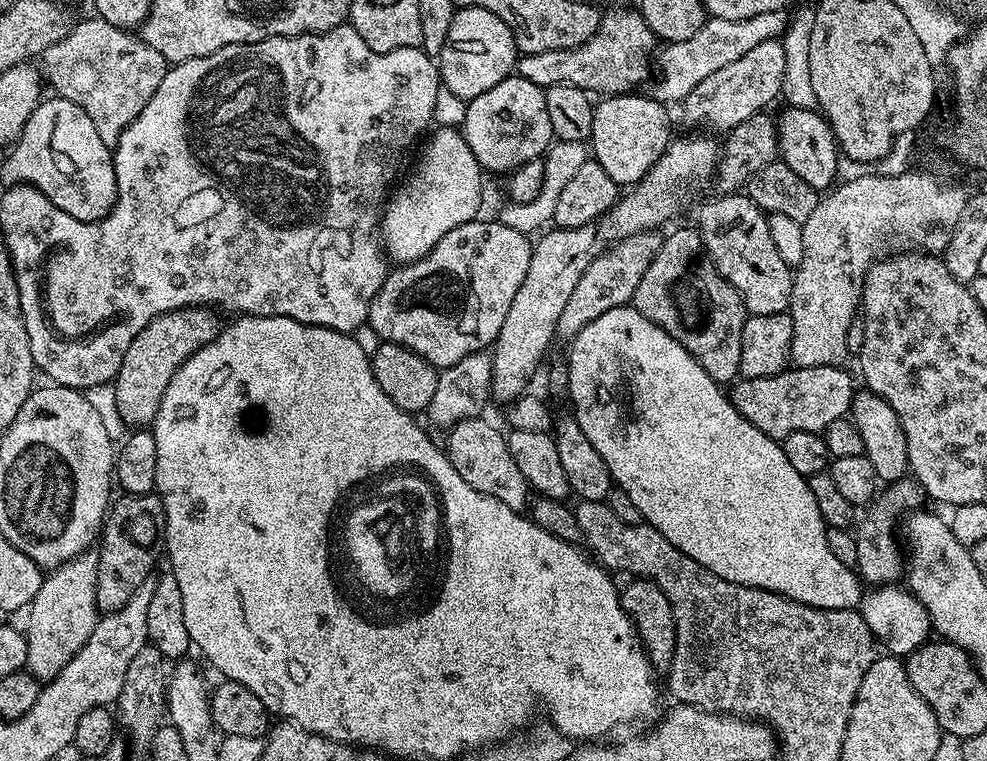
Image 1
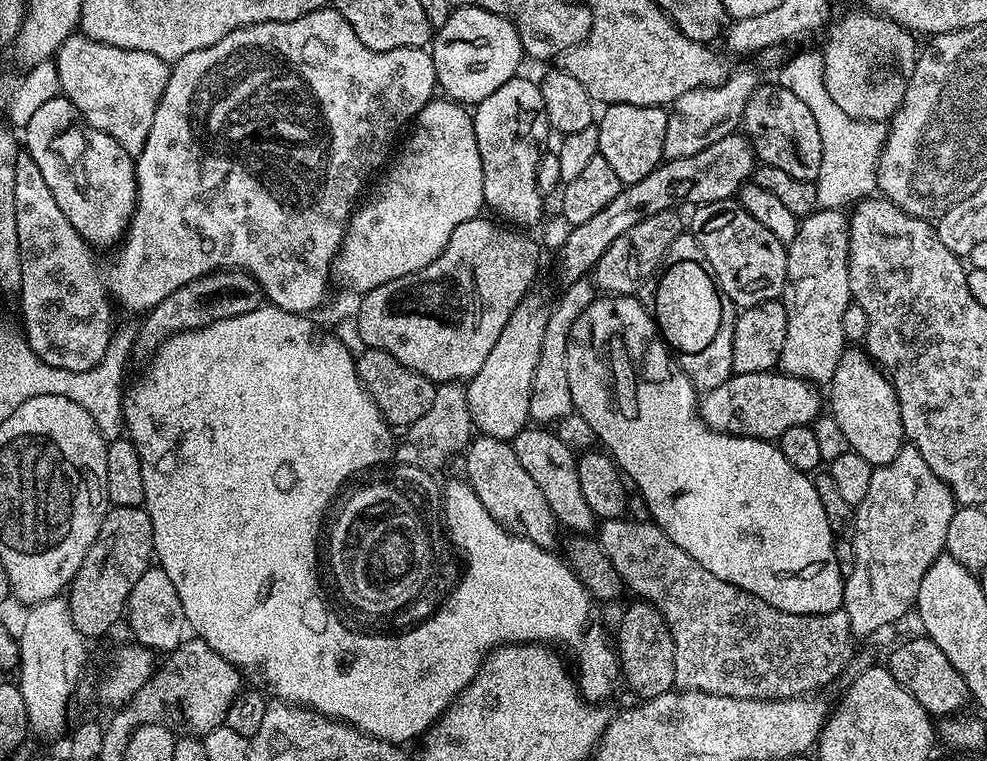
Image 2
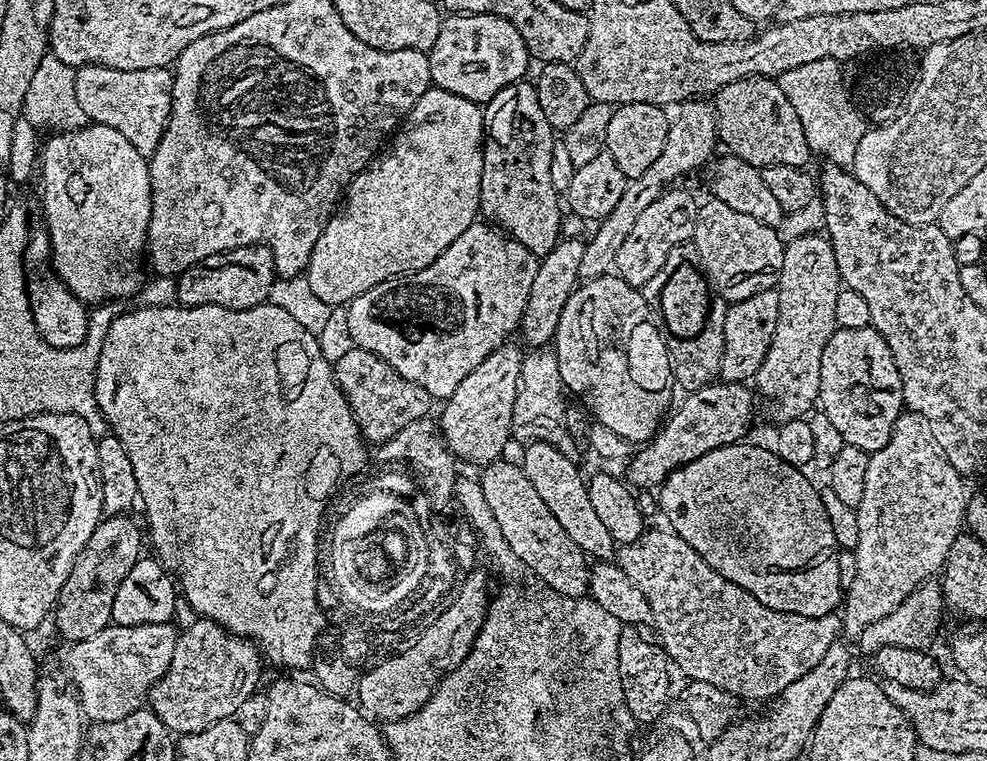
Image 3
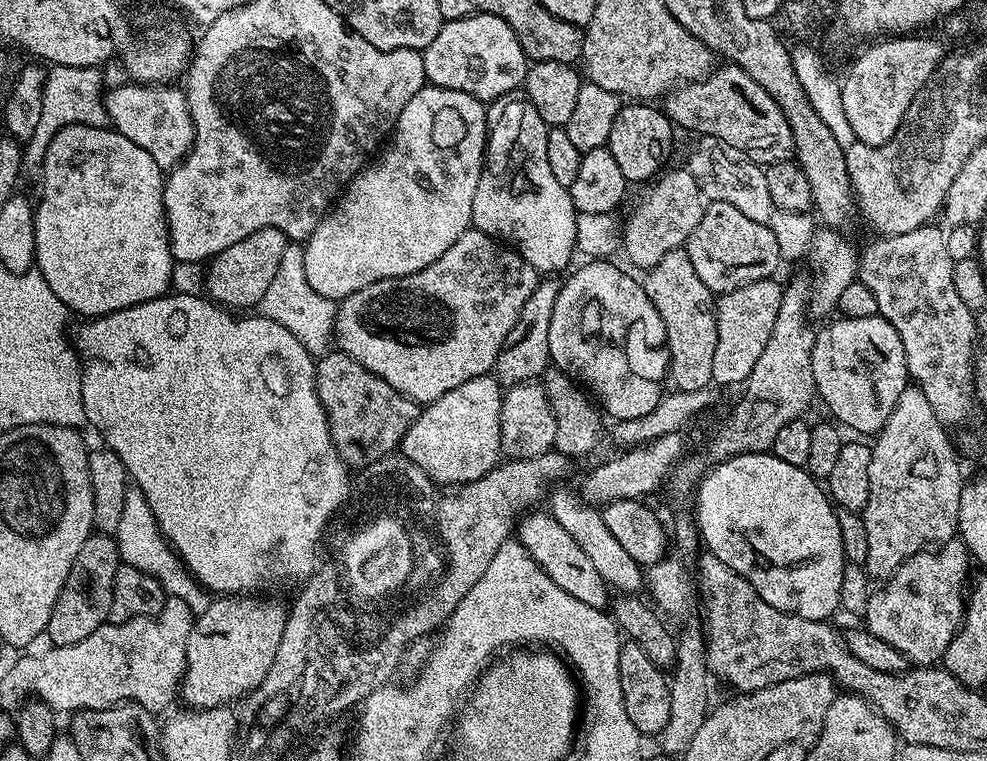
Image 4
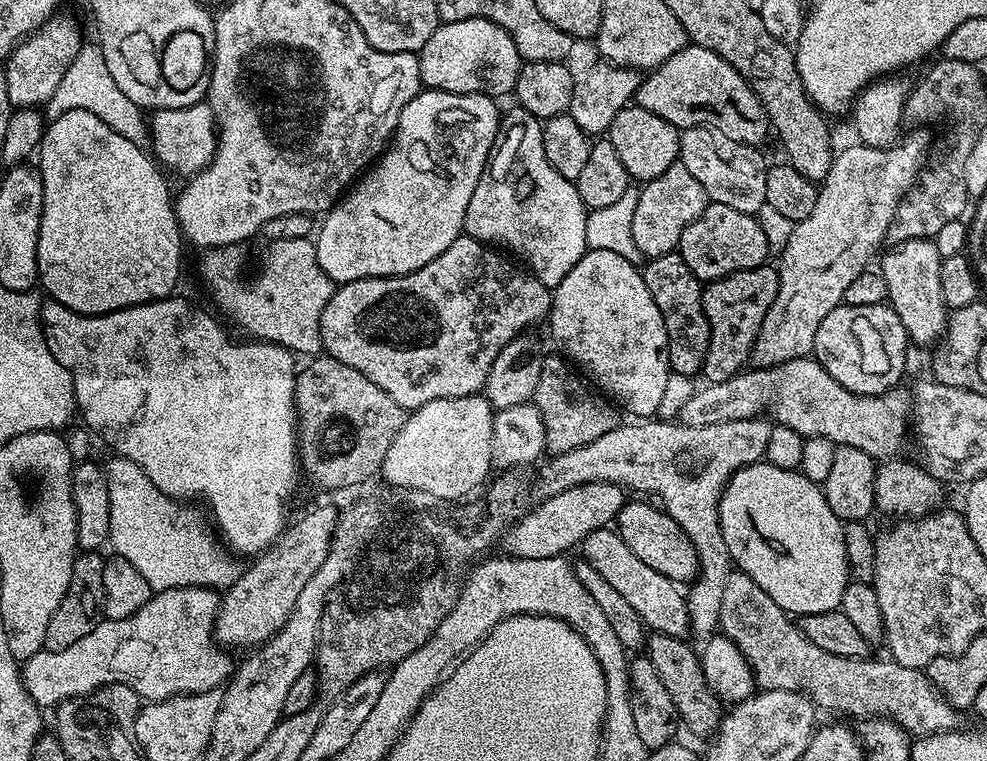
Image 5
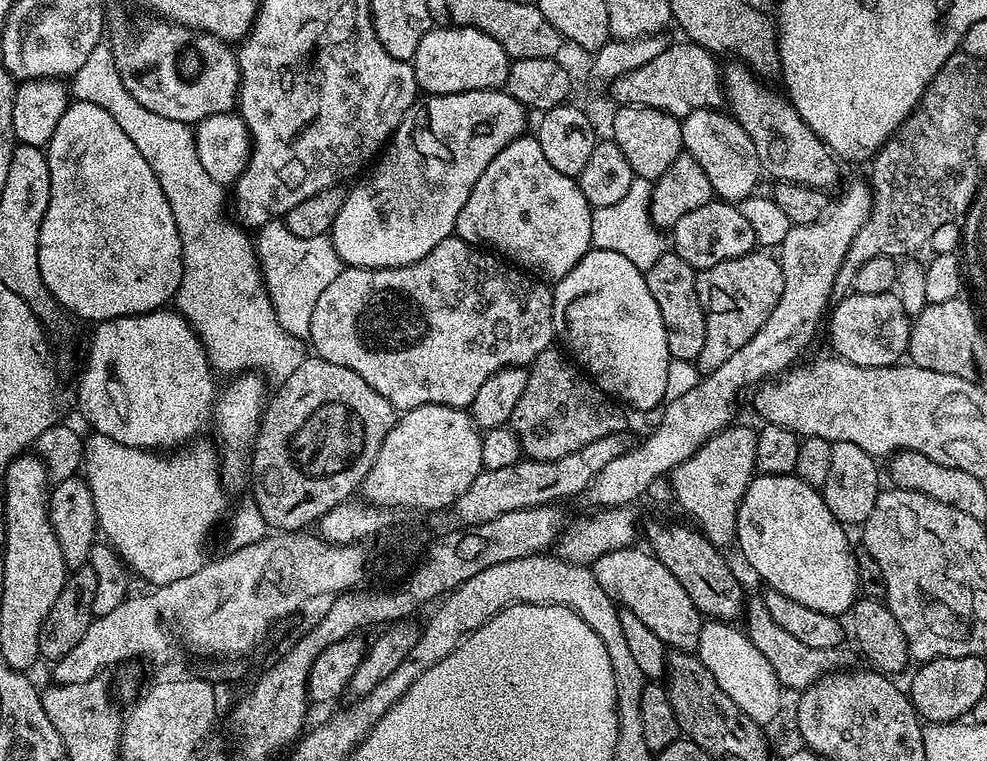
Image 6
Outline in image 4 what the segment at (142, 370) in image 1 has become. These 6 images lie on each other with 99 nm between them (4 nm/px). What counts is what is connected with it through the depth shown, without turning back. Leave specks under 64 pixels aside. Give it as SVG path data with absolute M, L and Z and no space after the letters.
M263 228L254 230L254 234L246 234L246 238L242 238L242 242L234 242L234 246L226 246L226 250L213 256L207 265L204 278L207 295L232 310L255 309L262 302L266 290L270 290L276 266L282 262L289 243L288 236L282 234L282 230Z

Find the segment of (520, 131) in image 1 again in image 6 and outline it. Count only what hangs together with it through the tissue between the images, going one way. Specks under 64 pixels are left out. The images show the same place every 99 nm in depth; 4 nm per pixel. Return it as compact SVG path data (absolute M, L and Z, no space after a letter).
M525 134L519 136L514 142L510 142L510 146L502 149L501 152L488 163L486 170L482 174L482 178L478 178L478 182L474 182L474 186L470 190L470 198L466 198L466 206L462 206L462 210L456 219L455 235L465 240L468 244L483 246L485 249L499 254L505 261L511 262L515 267L531 274L533 277L545 282L555 282L566 274L570 274L570 270L574 270L574 266L578 266L581 258L592 248L593 211L594 209L586 202L579 183L571 176L558 174L558 170L554 170L554 166L550 166L550 161L546 159L546 154L542 154L542 146L538 146L535 135Z

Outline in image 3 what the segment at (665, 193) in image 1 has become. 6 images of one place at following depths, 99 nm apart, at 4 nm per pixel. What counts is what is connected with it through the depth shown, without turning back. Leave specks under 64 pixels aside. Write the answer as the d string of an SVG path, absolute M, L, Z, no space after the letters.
M512 342L504 343L488 355L482 366L466 374L458 390L443 401L438 432L457 461L469 460L472 464L487 466L505 455L504 447L510 444L512 434L514 394L524 357L525 353L519 352Z

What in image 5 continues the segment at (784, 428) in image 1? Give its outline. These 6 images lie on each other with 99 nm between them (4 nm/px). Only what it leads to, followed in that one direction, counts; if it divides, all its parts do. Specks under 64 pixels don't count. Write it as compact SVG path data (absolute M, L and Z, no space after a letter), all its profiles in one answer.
M590 482L582 486L573 486L573 488L562 490L562 494L554 494L550 499L543 500L541 504L537 504L536 507L529 510L521 520L517 520L515 524L509 524L504 529L502 533L503 551L509 556L517 556L518 558L564 556L575 544L576 547L583 545L584 540L590 533L596 532L600 528L609 527L615 521L625 502L625 489L619 484L611 484L610 482Z

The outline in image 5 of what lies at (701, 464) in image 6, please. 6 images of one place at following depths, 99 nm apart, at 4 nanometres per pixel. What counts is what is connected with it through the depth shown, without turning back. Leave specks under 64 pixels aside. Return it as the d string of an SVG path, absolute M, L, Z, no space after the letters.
M753 418L720 420L710 426L687 428L679 422L651 419L640 420L637 424L617 423L614 430L602 434L602 438L594 438L594 442L586 446L578 446L578 450L549 455L535 469L537 472L530 480L527 479L529 473L524 470L501 471L497 475L500 477L487 485L488 517L473 532L464 533L459 527L442 530L446 554L452 561L468 557L471 553L480 556L485 551L484 547L495 536L497 539L509 524L521 520L543 500L562 494L562 490L573 486L610 482L628 490L633 488L636 494L662 494L668 516L682 526L698 554L700 571L691 581L689 588L692 589L687 589L686 599L691 635L696 635L700 642L708 641L720 627L722 594L728 576L734 571L730 550L726 550L726 538L722 538L720 499L734 473L764 460L766 441L773 425L767 419Z

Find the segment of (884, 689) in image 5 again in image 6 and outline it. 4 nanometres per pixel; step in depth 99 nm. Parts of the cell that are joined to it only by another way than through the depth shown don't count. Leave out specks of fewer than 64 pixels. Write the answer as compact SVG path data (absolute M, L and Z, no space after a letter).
M749 599L746 604L746 621L748 627L746 633L750 642L762 652L763 657L770 662L777 674L777 680L780 687L784 690L796 688L803 690L815 684L824 676L827 676L837 670L843 669L844 656L840 648L831 648L830 650L814 650L814 646L805 646L804 643L798 642L798 638L793 638L774 618L770 618L770 610L766 610L763 599Z

